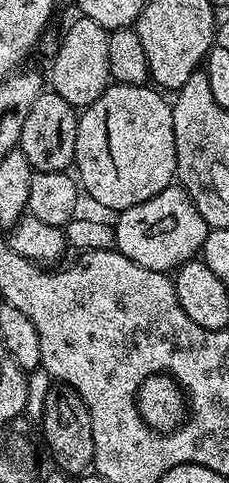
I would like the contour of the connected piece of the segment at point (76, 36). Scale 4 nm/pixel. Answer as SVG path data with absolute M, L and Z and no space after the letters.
M76 17L65 29L64 36L56 47L56 56L52 59L50 87L71 107L83 109L90 106L94 101L98 101L98 97L102 97L104 90L110 86L109 34L105 27L98 25L98 21L83 17Z

